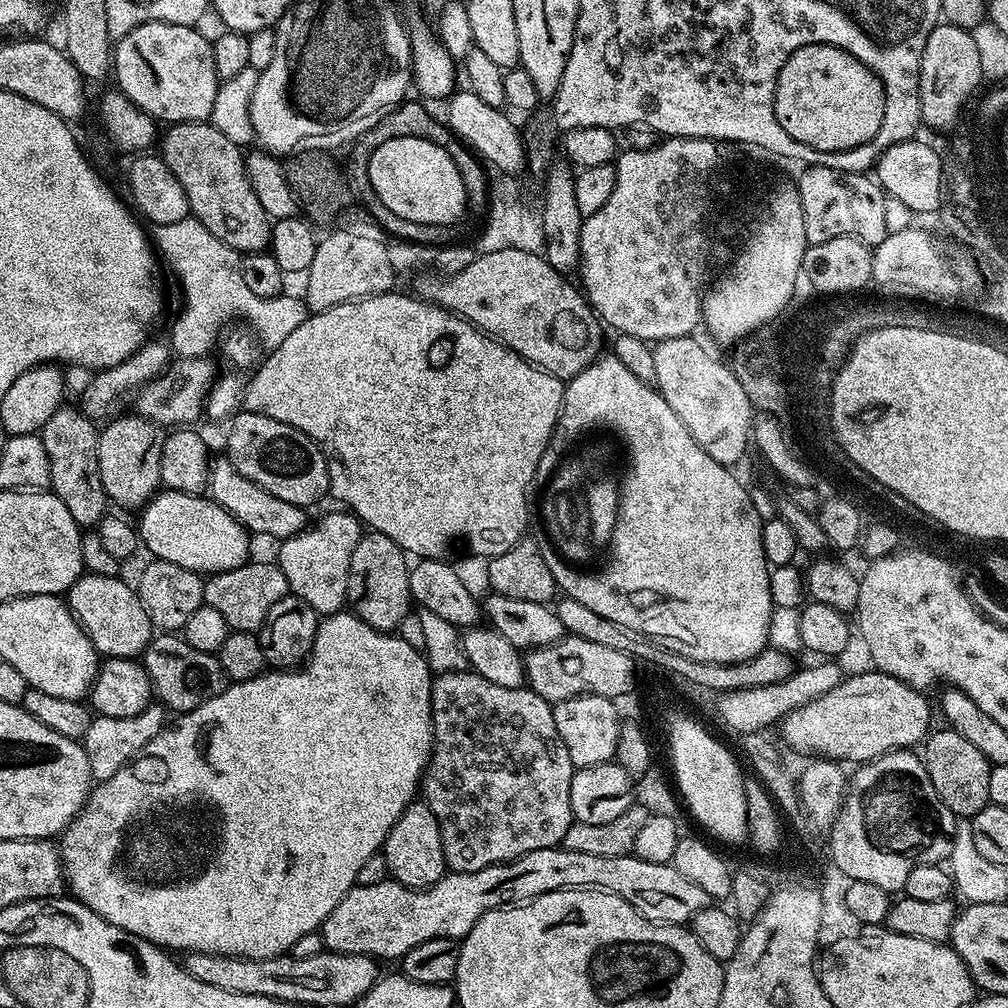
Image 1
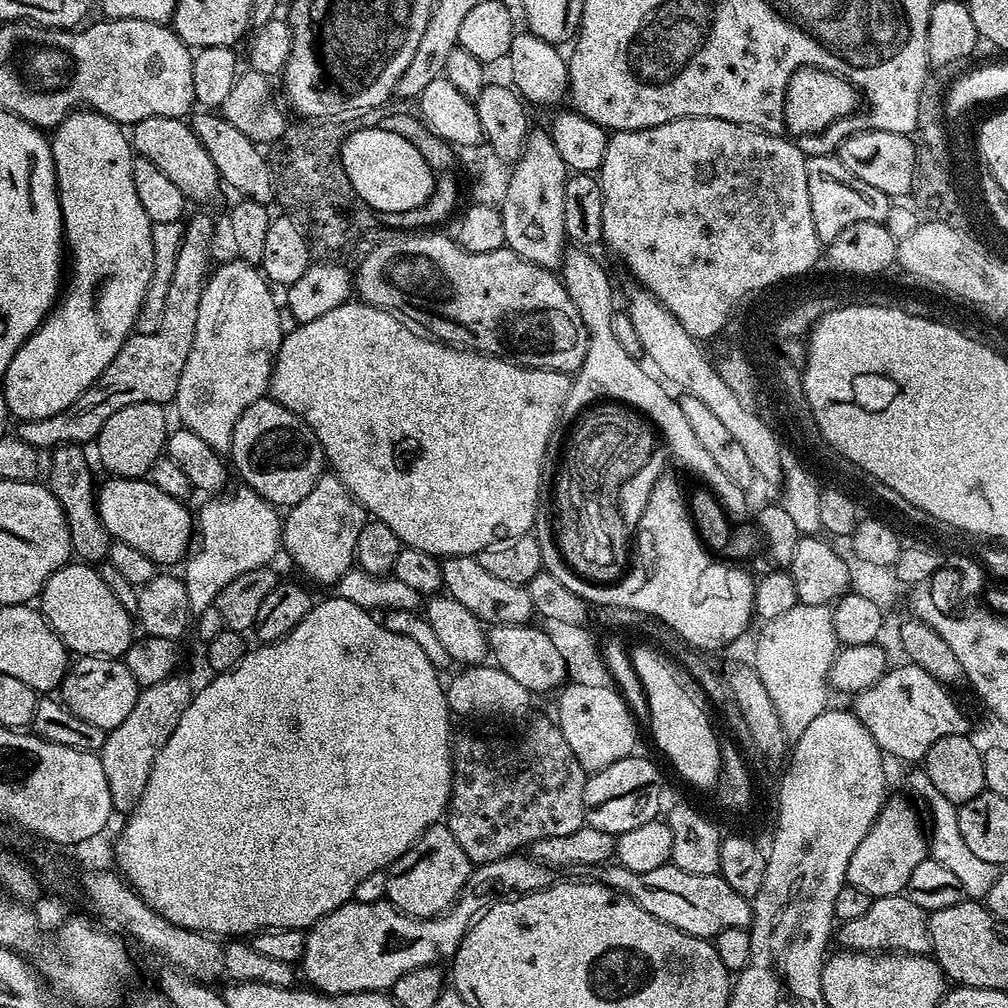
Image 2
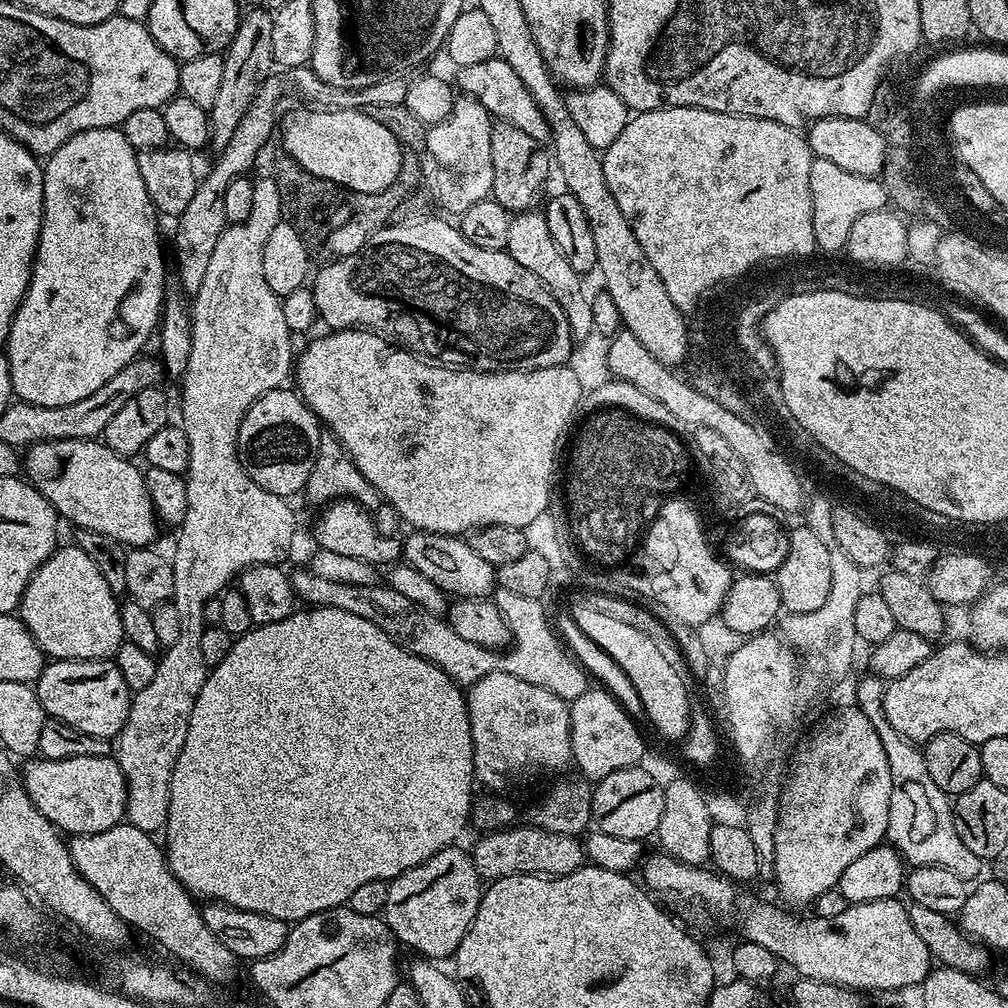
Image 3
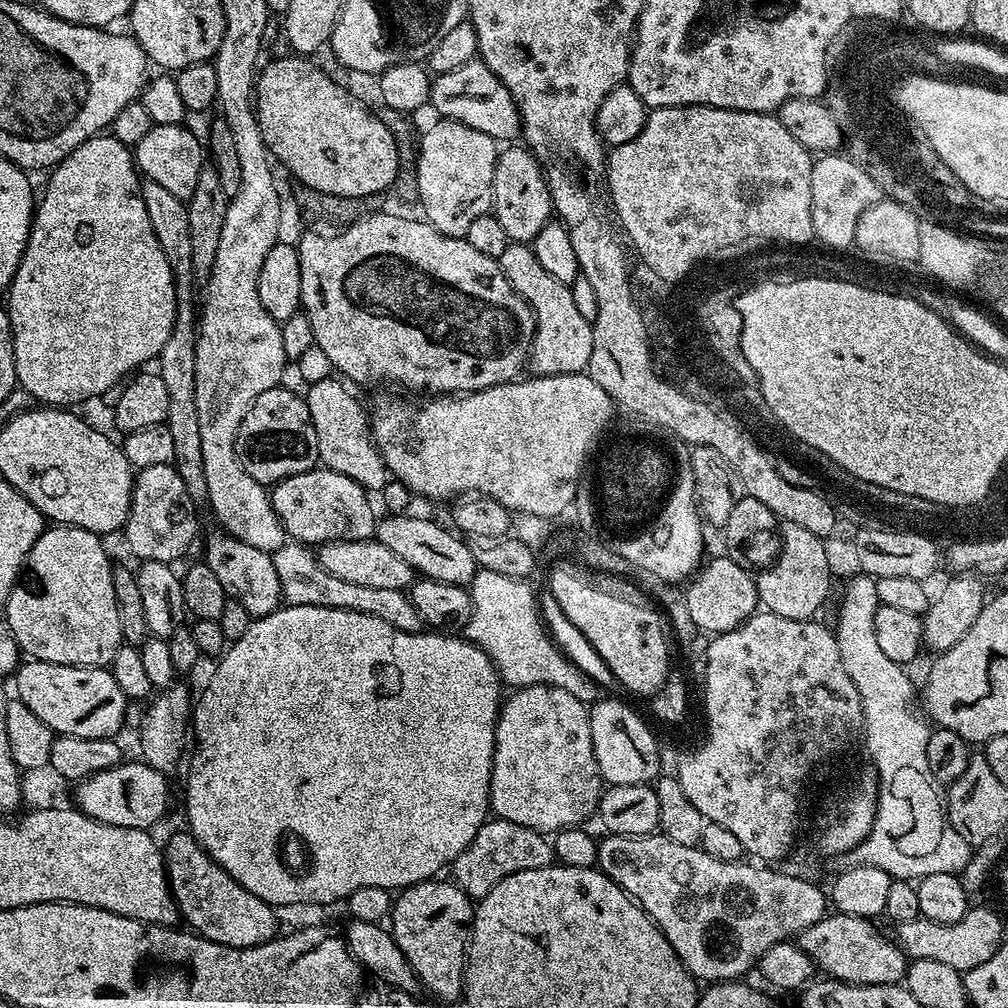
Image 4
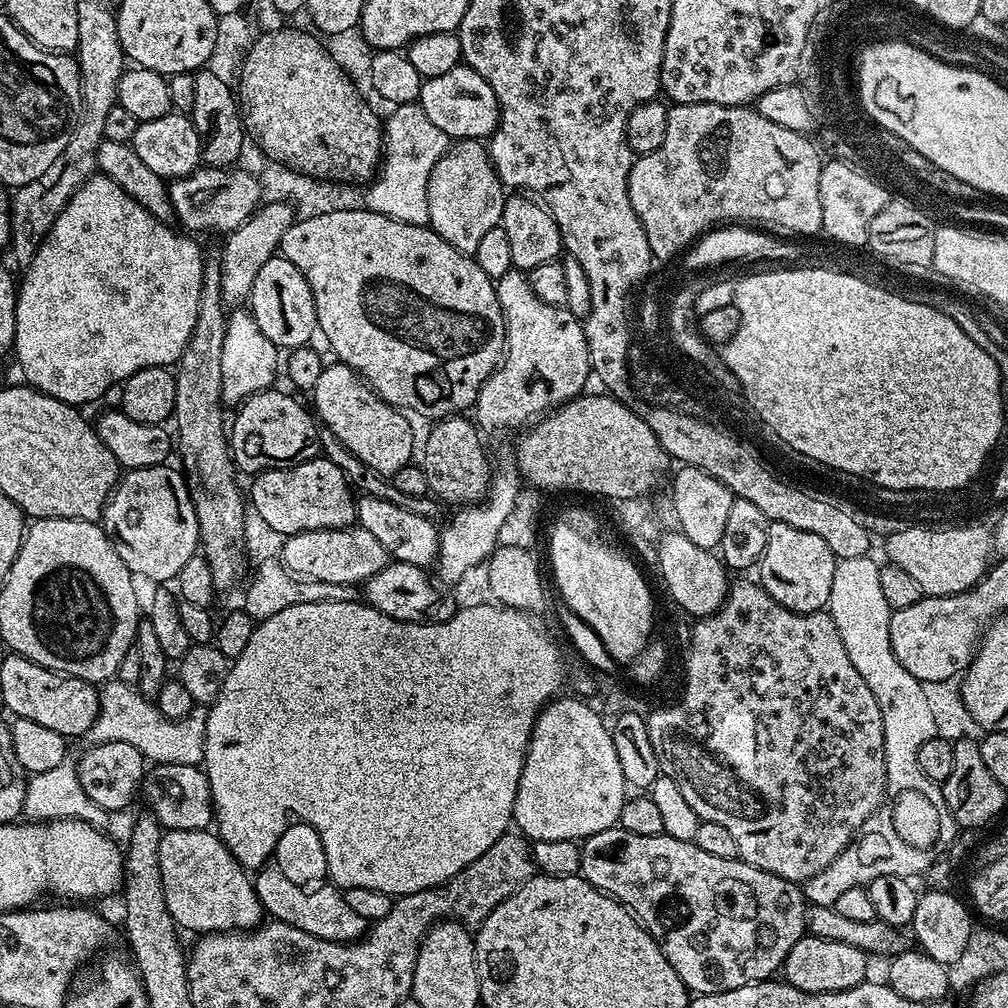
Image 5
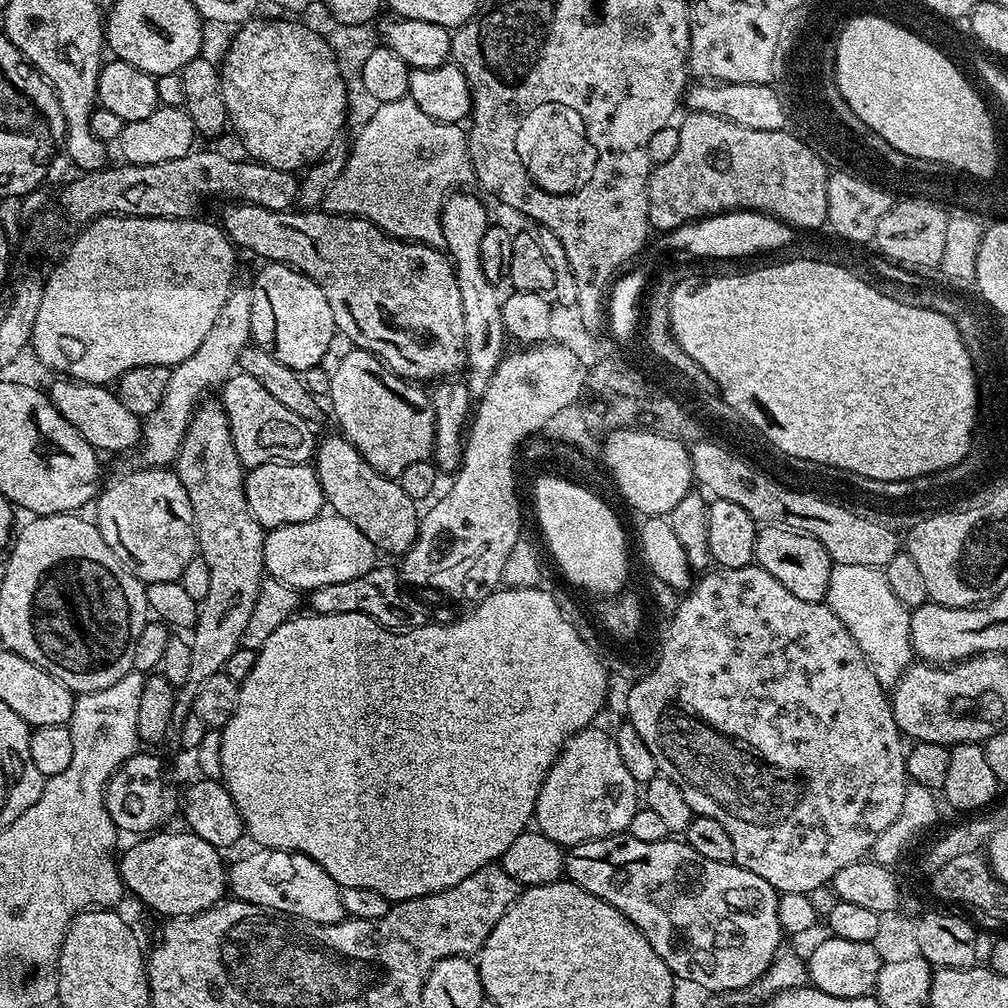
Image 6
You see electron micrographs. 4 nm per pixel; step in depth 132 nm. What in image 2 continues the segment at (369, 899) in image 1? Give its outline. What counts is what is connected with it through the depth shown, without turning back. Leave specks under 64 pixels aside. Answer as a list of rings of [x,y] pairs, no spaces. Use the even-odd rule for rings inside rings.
[[[513,854],[504,856],[501,860],[495,860],[489,864],[482,864],[472,869],[472,877],[466,882],[466,886],[461,890],[460,896],[456,903],[448,909],[447,912],[441,912],[439,916],[407,916],[405,912],[400,912],[393,904],[389,904],[387,899],[379,900],[378,902],[358,902],[355,898],[343,904],[341,908],[335,908],[330,914],[326,914],[320,919],[317,924],[312,925],[307,929],[304,937],[304,958],[302,961],[302,976],[309,980],[307,983],[311,985],[317,992],[324,992],[327,996],[337,996],[338,994],[354,994],[355,992],[388,992],[394,986],[394,982],[398,982],[398,978],[402,978],[402,974],[406,974],[410,970],[414,970],[418,966],[426,966],[427,964],[440,964],[441,961],[451,961],[456,955],[458,946],[462,942],[462,938],[468,933],[469,928],[476,922],[477,916],[488,907],[489,904],[495,904],[501,898],[511,898],[519,896],[525,892],[537,892],[543,888],[548,888],[554,883],[553,869],[540,864],[532,857],[531,854]],[[609,862],[603,865],[599,872],[599,883],[629,896],[631,900],[638,902],[638,906],[642,906],[642,910],[654,914],[654,918],[658,918],[691,936],[715,938],[722,930],[748,928],[751,925],[752,905],[749,897],[738,894],[734,890],[734,886],[730,886],[730,882],[726,882],[724,877],[719,874],[715,876],[710,874],[686,874],[686,870],[682,870],[677,864],[671,862],[658,866],[658,870],[646,870],[646,874],[626,870],[626,866],[622,866],[618,862]]]

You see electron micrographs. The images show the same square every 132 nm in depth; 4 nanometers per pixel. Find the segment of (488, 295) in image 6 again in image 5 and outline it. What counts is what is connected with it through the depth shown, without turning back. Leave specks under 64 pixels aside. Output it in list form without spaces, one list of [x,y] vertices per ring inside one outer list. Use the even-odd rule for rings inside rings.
[[[458,140],[449,147],[448,153],[434,166],[428,183],[428,224],[454,250],[475,257],[478,245],[490,230],[500,227],[502,210],[506,199],[506,189],[500,183],[494,170],[492,160],[488,157],[488,149],[479,140]]]

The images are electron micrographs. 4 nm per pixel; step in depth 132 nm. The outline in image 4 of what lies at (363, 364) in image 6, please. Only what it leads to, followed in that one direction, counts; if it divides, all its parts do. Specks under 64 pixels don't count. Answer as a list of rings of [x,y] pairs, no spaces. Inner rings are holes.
[[[316,380],[306,391],[310,422],[314,422],[314,434],[318,434],[319,463],[338,474],[346,474],[346,478],[354,478],[369,494],[383,493],[390,473],[370,435],[366,408],[352,397],[353,389],[347,383],[336,380]]]

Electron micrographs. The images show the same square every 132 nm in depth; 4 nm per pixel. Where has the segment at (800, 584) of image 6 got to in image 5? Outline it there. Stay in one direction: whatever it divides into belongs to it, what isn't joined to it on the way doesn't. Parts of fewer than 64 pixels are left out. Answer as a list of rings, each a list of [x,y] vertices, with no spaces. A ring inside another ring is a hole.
[[[771,521],[766,534],[765,550],[760,556],[758,563],[758,583],[786,610],[795,612],[819,612],[827,609],[830,598],[830,586],[834,586],[834,570],[836,569],[837,558],[818,534],[810,534],[810,530],[798,530],[798,526],[786,526],[786,522]]]

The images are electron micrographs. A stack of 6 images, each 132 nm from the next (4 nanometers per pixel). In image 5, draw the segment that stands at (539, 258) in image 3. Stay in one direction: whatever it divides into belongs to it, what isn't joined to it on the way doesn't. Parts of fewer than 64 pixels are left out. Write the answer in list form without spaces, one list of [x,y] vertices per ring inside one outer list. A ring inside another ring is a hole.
[[[513,267],[494,283],[498,306],[502,306],[504,315],[507,345],[504,359],[480,387],[474,405],[475,423],[485,433],[531,425],[581,395],[592,372],[588,339],[581,320],[574,318],[565,307],[542,302],[542,298],[534,294],[527,275],[518,268]]]

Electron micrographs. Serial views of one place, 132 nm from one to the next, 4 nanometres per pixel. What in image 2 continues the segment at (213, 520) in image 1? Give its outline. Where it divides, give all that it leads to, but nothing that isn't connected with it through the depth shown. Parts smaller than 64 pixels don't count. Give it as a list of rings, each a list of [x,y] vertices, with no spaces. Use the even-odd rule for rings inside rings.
[[[125,476],[108,478],[105,484],[99,485],[96,493],[96,504],[103,525],[108,533],[112,535],[113,541],[121,540],[128,546],[134,546],[134,550],[142,550],[146,558],[153,560],[157,566],[164,564],[179,565],[187,557],[194,544],[194,516],[188,513],[188,508],[183,499],[166,494],[154,486],[151,479],[141,478],[128,480]]]

